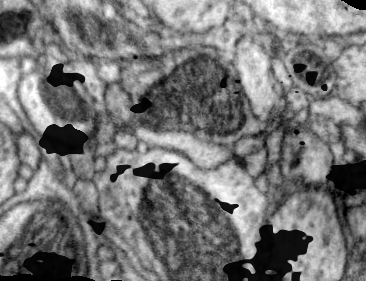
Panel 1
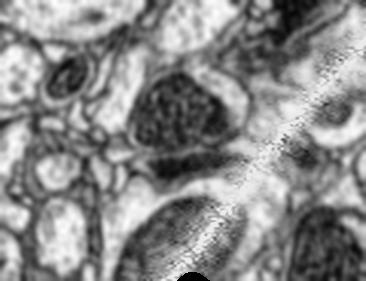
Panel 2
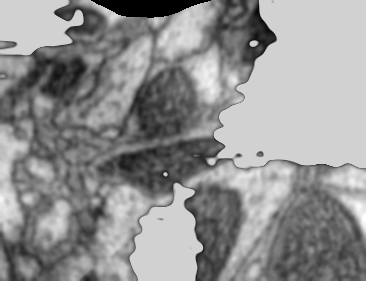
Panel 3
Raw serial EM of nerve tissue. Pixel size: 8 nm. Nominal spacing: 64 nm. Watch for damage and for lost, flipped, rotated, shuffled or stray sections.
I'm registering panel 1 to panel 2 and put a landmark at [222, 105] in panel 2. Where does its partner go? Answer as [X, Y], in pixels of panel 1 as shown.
[157, 84]

